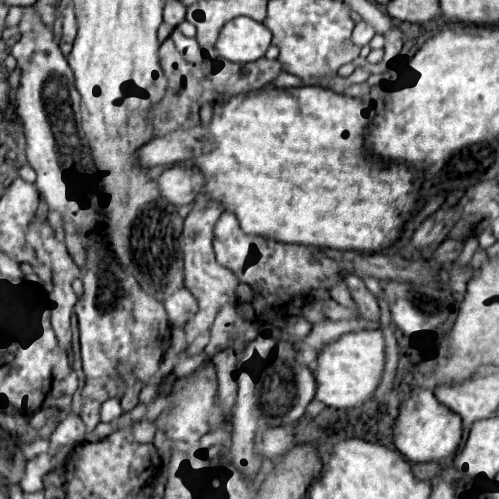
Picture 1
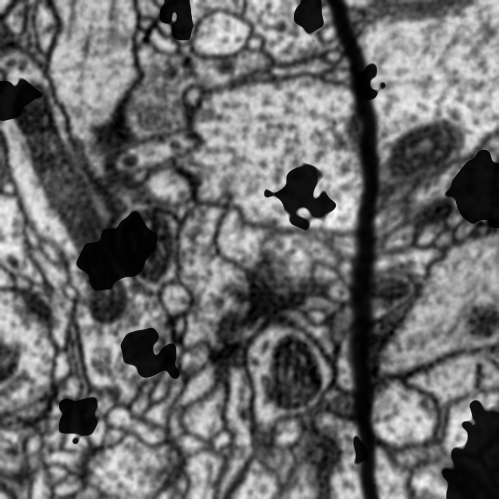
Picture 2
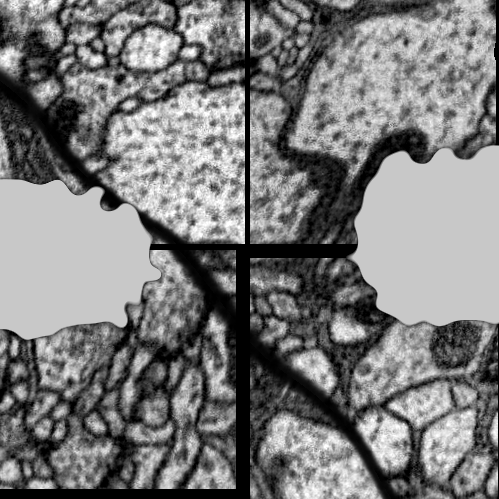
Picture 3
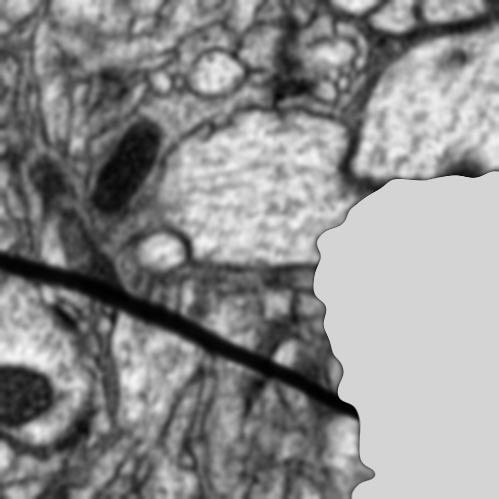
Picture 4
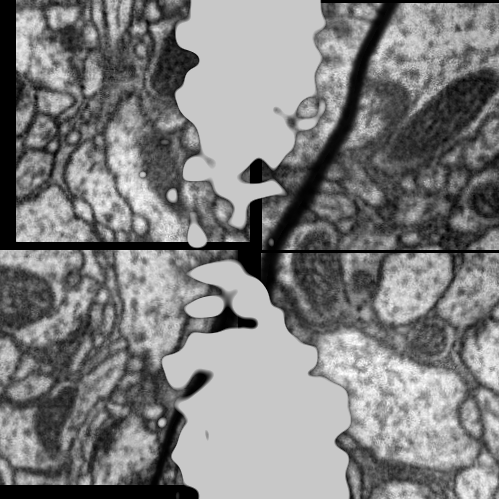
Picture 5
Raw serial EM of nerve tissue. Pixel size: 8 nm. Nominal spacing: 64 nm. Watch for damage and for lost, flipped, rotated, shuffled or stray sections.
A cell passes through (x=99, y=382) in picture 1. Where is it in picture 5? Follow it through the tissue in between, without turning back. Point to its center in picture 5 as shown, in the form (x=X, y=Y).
(x=35, y=437)

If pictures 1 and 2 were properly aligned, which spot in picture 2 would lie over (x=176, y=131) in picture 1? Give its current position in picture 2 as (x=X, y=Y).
(x=165, y=131)

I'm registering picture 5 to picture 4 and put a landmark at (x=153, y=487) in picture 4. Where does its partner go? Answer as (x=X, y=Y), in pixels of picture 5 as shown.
(x=159, y=394)

